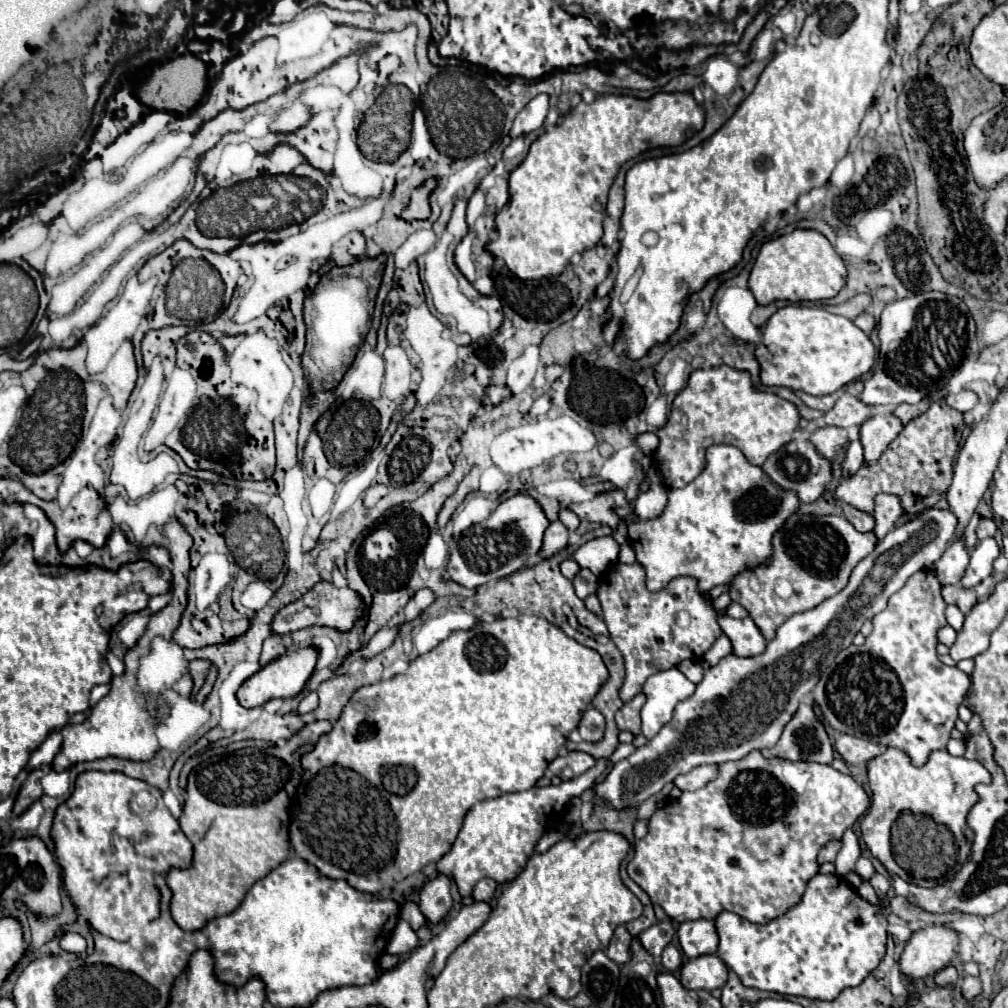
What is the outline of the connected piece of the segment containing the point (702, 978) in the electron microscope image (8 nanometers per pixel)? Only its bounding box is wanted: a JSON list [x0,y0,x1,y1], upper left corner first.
[680,956,728,990]

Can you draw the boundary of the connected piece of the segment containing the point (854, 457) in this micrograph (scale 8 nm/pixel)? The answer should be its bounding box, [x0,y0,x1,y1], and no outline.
[842,440,864,474]

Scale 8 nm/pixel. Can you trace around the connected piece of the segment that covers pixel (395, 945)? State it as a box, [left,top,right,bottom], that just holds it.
[386,920,418,956]

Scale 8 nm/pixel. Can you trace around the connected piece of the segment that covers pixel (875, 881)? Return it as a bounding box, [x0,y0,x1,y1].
[870,872,890,898]

